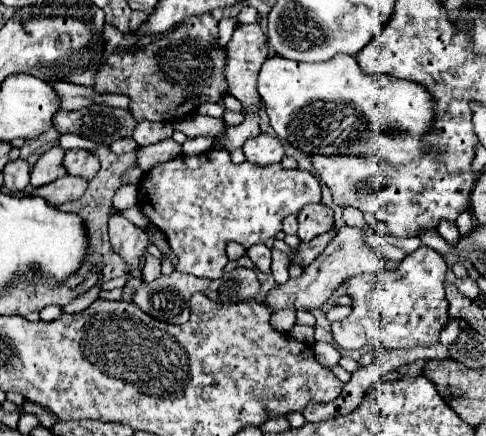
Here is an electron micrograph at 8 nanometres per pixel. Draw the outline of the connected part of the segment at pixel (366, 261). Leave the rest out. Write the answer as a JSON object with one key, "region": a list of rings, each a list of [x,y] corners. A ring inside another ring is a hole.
{"region":[[[345,226],[337,238],[323,250],[323,254],[319,258],[315,258],[299,278],[289,280],[283,286],[275,286],[267,296],[265,296],[265,306],[269,310],[283,310],[283,308],[293,308],[293,310],[313,310],[313,308],[321,308],[331,296],[333,292],[351,276],[357,274],[365,274],[365,272],[381,272],[385,260],[379,252],[373,252],[365,242],[363,236],[357,228]]]}

